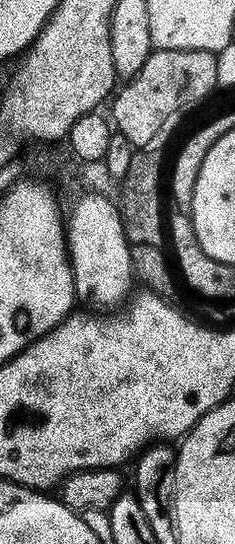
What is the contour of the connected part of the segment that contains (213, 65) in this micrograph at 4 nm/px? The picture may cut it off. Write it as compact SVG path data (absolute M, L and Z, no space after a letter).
M156 49L149 55L147 62L143 62L143 70L116 89L111 100L112 127L123 134L134 149L146 149L176 116L203 103L212 94L213 88L217 87L217 58L214 53Z

